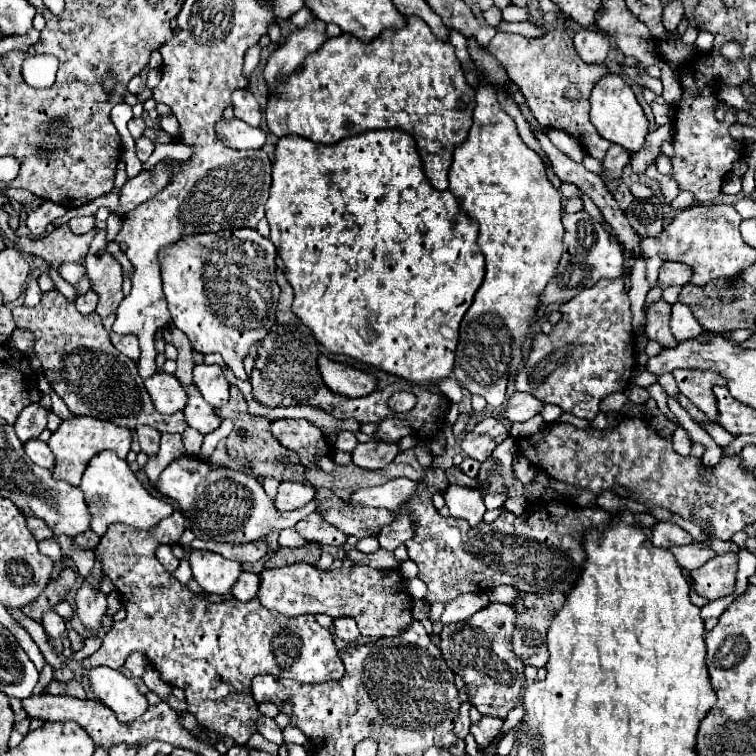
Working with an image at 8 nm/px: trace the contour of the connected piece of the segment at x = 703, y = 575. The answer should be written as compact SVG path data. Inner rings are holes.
M736 553L716 555L714 559L706 561L702 567L690 571L692 589L698 595L706 595L708 601L720 599L724 595L732 595L736 583L736 571L738 571Z

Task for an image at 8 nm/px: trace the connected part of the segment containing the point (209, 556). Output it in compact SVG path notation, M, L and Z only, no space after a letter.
M192 551L188 563L200 587L214 595L228 593L242 573L242 565L238 561L224 559L222 555L210 551Z

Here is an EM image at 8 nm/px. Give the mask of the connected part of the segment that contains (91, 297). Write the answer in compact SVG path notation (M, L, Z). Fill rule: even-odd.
M90 289L86 295L80 295L74 303L76 303L76 309L78 309L82 315L90 315L90 313L96 309L98 297L96 297L96 293Z

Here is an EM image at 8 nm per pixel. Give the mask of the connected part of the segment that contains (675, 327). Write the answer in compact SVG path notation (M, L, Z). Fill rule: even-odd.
M684 303L672 305L670 329L672 329L672 335L674 335L678 341L698 339L698 337L704 333L702 325L696 321L696 317L694 317L692 311L690 311L690 307L684 305Z

